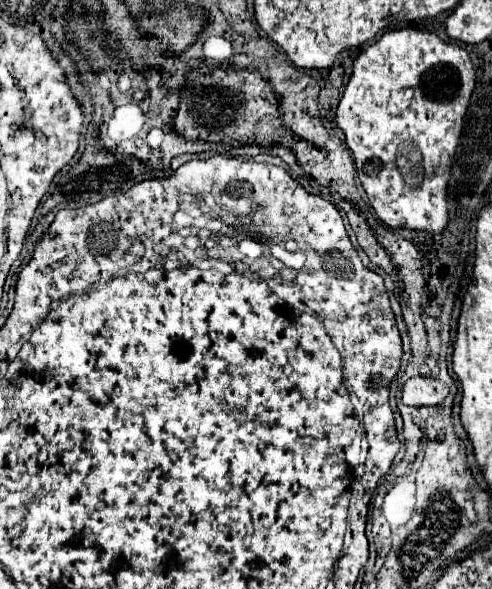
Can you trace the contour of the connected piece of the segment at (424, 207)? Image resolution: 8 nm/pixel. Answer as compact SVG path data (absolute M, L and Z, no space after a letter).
M416 28L388 30L354 60L352 76L336 108L336 124L352 150L358 178L368 194L370 206L386 226L428 234L442 234L448 228L450 168L474 86L476 72L470 54L454 42L440 40L434 32Z

